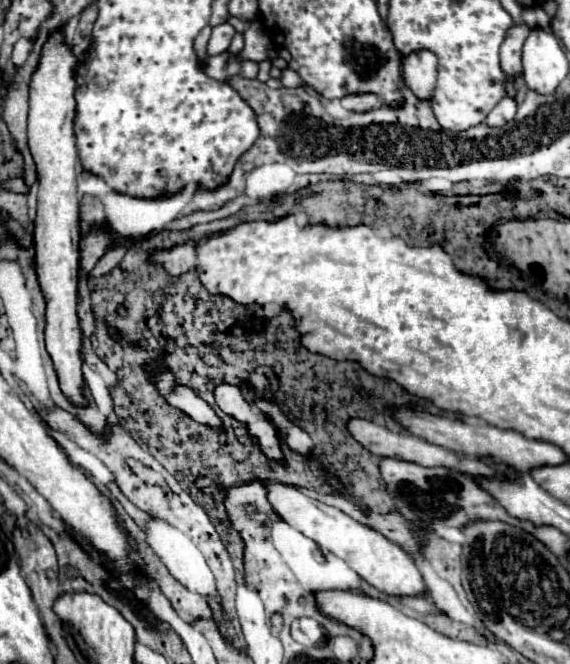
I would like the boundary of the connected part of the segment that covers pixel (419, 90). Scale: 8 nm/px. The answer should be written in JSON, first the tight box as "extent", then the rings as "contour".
{"extent":[403,50,437,100],"contour":[[[429,50],[413,52],[403,60],[405,86],[421,100],[431,100],[437,80],[437,56]]]}

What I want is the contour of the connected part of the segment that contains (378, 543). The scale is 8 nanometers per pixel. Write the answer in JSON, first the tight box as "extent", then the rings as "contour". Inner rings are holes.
{"extent":[267,482,427,596],"contour":[[[267,482],[267,490],[271,506],[291,528],[317,542],[319,548],[343,558],[349,568],[353,568],[363,580],[367,580],[379,592],[387,596],[405,596],[405,594],[423,594],[427,590],[425,580],[415,562],[397,544],[389,542],[383,534],[371,530],[369,526],[359,524],[357,520],[349,518],[337,508],[331,508],[319,500],[301,494],[295,486]]]}

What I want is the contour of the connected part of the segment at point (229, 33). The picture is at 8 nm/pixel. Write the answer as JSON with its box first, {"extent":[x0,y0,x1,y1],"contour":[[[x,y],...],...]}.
{"extent":[207,22,235,56],"contour":[[[227,22],[215,26],[213,32],[211,32],[211,38],[209,38],[209,44],[207,44],[207,54],[215,56],[215,54],[221,54],[221,52],[229,50],[233,34],[235,34],[235,28]]]}

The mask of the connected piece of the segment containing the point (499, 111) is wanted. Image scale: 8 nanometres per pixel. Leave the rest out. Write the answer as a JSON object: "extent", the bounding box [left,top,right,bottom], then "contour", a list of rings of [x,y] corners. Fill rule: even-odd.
{"extent":[485,96,517,128],"contour":[[[507,96],[507,98],[503,98],[503,100],[487,114],[485,124],[487,124],[487,126],[493,126],[493,128],[501,128],[501,126],[505,126],[509,120],[513,120],[515,112],[517,112],[517,102]]]}

